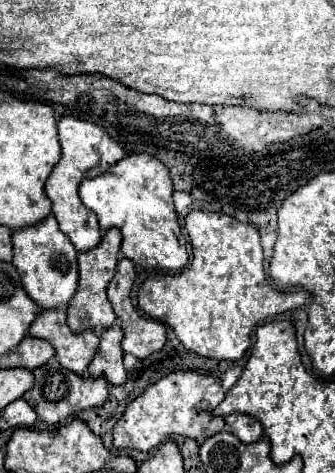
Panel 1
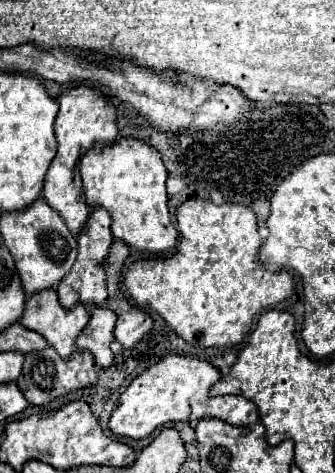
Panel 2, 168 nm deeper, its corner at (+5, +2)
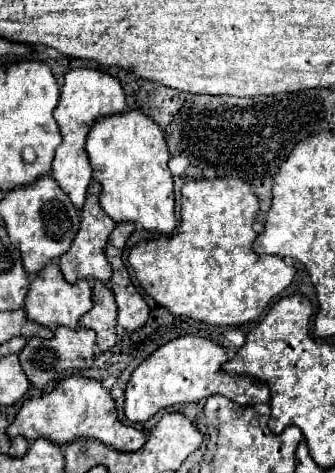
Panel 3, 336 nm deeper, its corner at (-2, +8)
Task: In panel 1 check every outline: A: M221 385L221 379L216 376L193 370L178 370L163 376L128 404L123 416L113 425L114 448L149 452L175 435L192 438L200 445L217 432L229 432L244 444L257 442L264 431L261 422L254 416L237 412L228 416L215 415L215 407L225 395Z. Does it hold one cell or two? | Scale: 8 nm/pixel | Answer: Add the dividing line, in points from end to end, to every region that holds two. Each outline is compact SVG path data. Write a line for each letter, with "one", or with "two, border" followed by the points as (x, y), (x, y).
A: one

